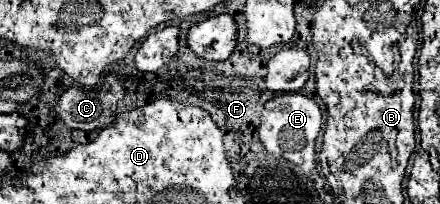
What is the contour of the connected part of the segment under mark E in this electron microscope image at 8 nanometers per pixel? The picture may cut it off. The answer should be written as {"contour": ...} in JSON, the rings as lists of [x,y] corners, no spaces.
{"contour":[[[291,92],[291,94],[277,94],[263,106],[261,124],[257,130],[259,140],[267,154],[293,162],[313,180],[317,178],[323,180],[323,176],[317,170],[317,160],[315,160],[315,140],[321,132],[321,124],[323,124],[323,114],[321,114],[319,104],[305,94]]]}

